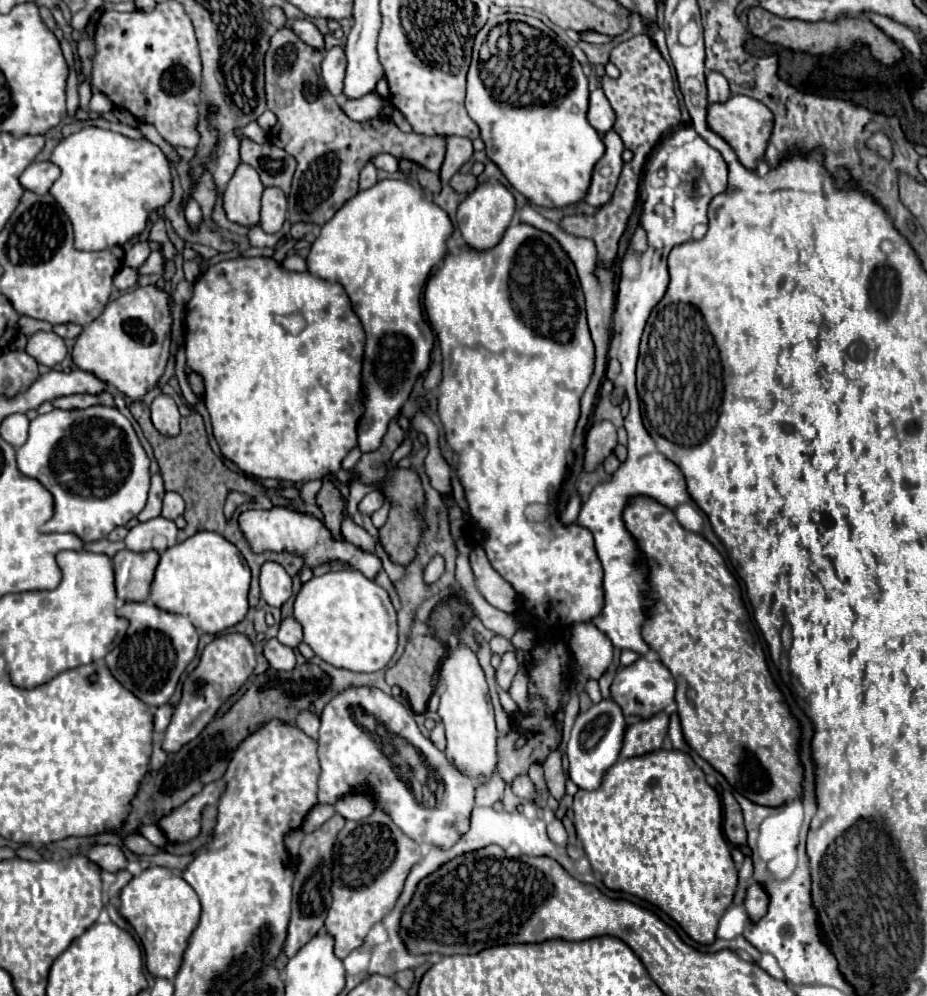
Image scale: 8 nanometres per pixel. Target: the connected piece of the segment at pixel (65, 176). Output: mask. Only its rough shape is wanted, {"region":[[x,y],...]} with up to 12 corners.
{"region":[[90,126],[60,140],[50,188],[78,250],[146,228],[172,196],[146,138]]}

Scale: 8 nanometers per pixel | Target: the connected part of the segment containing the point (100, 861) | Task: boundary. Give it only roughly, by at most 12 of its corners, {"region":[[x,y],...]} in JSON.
{"region":[[96,844],[86,854],[104,872],[120,872],[128,860],[120,846]]}

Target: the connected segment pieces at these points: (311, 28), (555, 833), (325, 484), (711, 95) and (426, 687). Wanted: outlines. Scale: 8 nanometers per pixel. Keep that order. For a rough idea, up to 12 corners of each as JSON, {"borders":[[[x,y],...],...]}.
{"borders":[[[294,20],[294,30],[312,48],[324,48],[324,36],[312,22]],[[558,818],[548,824],[548,836],[556,846],[566,846],[566,830]],[[322,480],[316,504],[332,540],[342,540],[344,502],[330,480]],[[720,72],[706,74],[708,102],[728,100],[730,88]],[[430,634],[410,636],[390,686],[424,712],[446,654]]]}

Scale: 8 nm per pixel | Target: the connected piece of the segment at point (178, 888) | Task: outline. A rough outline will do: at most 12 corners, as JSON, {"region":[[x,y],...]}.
{"region":[[152,866],[120,892],[152,976],[174,980],[200,920],[194,888]]}

